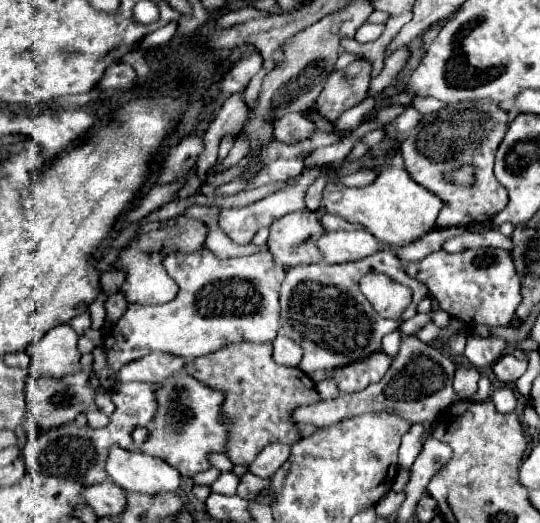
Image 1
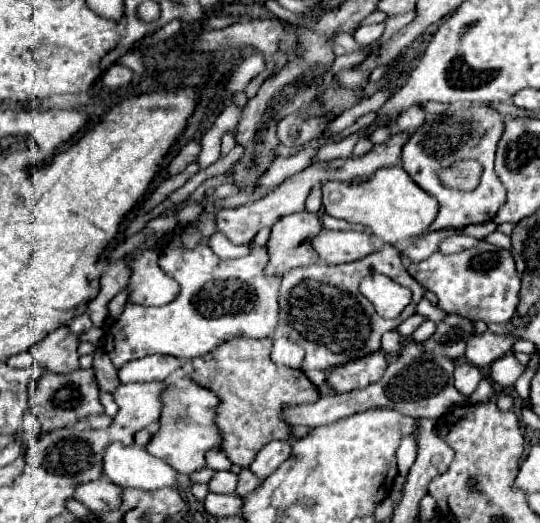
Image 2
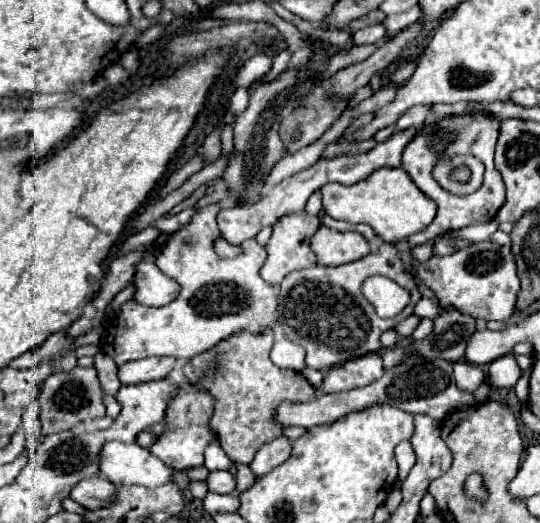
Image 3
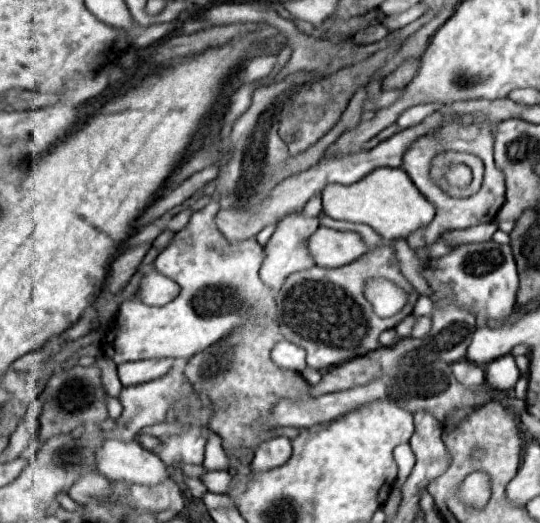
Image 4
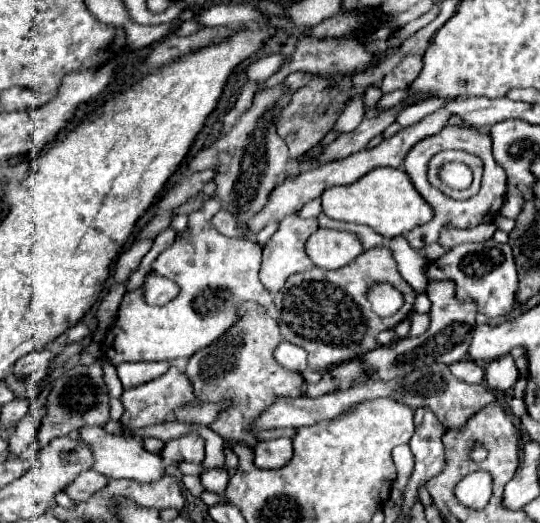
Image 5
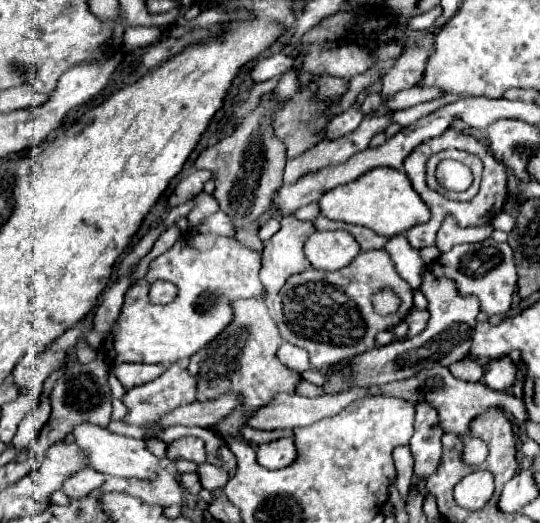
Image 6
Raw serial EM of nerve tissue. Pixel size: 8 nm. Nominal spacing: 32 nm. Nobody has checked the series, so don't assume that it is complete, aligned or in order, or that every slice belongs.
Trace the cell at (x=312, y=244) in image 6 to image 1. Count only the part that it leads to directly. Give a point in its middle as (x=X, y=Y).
(x=339, y=247)

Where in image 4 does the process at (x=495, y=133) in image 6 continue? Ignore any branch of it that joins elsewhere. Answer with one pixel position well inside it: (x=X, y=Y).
(x=520, y=145)

